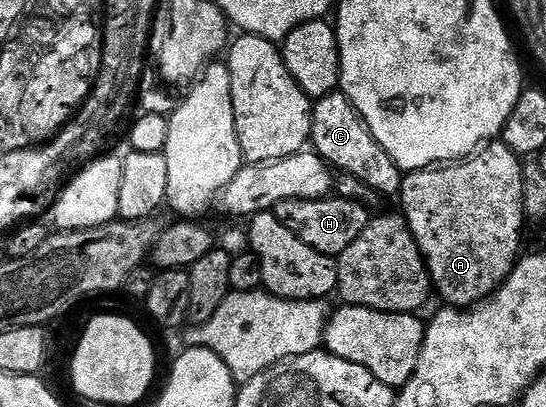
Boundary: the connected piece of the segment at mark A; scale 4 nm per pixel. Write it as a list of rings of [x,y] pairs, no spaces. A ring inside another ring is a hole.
[[[497,139],[472,154],[471,157],[449,163],[443,167],[433,167],[431,169],[417,169],[409,172],[404,178],[402,187],[398,194],[398,202],[404,210],[402,216],[407,221],[410,231],[414,235],[414,239],[420,248],[420,254],[423,255],[425,263],[428,264],[428,276],[432,278],[432,288],[444,300],[443,304],[448,307],[471,307],[484,301],[492,296],[497,289],[503,285],[505,279],[512,274],[512,270],[516,267],[516,262],[521,256],[520,236],[524,233],[524,221],[526,222],[526,214],[524,211],[524,192],[522,191],[522,179],[524,178],[524,167],[521,158],[516,156],[514,151],[510,151],[510,147],[504,145],[503,140]]]

